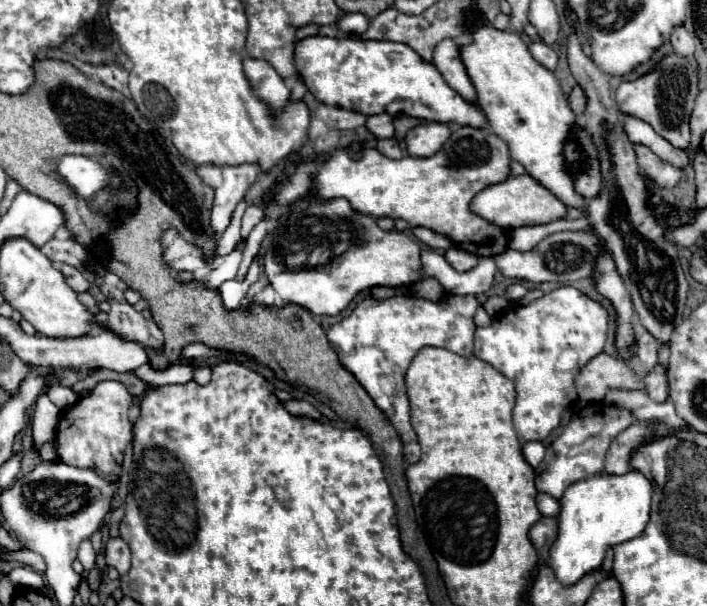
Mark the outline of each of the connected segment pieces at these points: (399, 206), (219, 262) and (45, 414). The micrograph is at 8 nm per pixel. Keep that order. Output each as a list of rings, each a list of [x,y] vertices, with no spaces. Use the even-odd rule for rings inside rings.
[[[461,126],[459,130],[455,130],[453,138],[449,138],[449,144],[445,148],[441,148],[437,154],[429,156],[429,158],[413,158],[413,156],[403,156],[399,160],[391,160],[383,154],[379,154],[377,150],[365,150],[363,158],[351,158],[349,148],[337,150],[333,154],[331,160],[317,164],[315,156],[305,158],[303,162],[297,164],[297,170],[293,176],[289,176],[281,186],[279,186],[279,194],[277,194],[277,202],[279,204],[293,204],[295,200],[307,198],[307,194],[315,188],[317,196],[323,200],[329,198],[337,198],[343,196],[347,198],[353,208],[357,208],[359,212],[371,214],[375,218],[379,216],[389,216],[389,218],[403,218],[407,220],[411,226],[425,226],[437,234],[443,234],[445,238],[449,238],[457,248],[467,250],[475,256],[499,256],[507,250],[509,246],[509,230],[501,228],[497,224],[491,224],[487,220],[483,220],[481,216],[477,216],[475,212],[471,212],[469,204],[471,200],[485,190],[487,186],[499,184],[503,180],[507,180],[511,176],[511,154],[509,154],[509,146],[495,134],[487,134],[485,130],[479,128],[471,128],[471,126]]]
[[[239,240],[233,252],[217,258],[204,269],[195,270],[194,278],[203,282],[207,288],[219,288],[225,280],[231,280],[237,276],[237,270],[243,258],[243,248],[245,248],[245,240]]]
[[[43,392],[43,394],[37,398],[35,414],[33,414],[33,422],[31,422],[33,442],[35,442],[37,446],[43,446],[43,444],[47,444],[47,442],[53,442],[53,436],[57,434],[59,422],[61,422],[61,410],[59,410],[59,408],[49,400],[49,396]]]

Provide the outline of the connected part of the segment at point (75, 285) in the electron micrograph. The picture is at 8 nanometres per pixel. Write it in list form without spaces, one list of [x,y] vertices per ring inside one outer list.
[[[63,264],[63,266],[59,266],[59,268],[61,268],[61,272],[63,272],[67,284],[69,284],[75,292],[87,292],[87,290],[89,290],[91,282],[89,282],[77,268],[67,266],[67,264]]]

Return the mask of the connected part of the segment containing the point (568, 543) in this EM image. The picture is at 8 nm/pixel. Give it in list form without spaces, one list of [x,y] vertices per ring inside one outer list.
[[[637,470],[627,474],[597,474],[571,484],[561,504],[561,534],[551,546],[551,568],[557,580],[565,586],[575,584],[583,574],[599,570],[605,550],[639,536],[649,522],[651,482]]]

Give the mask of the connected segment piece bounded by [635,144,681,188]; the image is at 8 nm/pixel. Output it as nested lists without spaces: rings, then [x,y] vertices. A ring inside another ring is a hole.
[[[641,144],[635,146],[635,152],[637,152],[637,164],[639,164],[639,168],[659,188],[673,188],[673,186],[679,184],[679,180],[681,180],[681,170],[679,168],[675,168],[669,162],[663,162],[649,148],[645,148]]]

